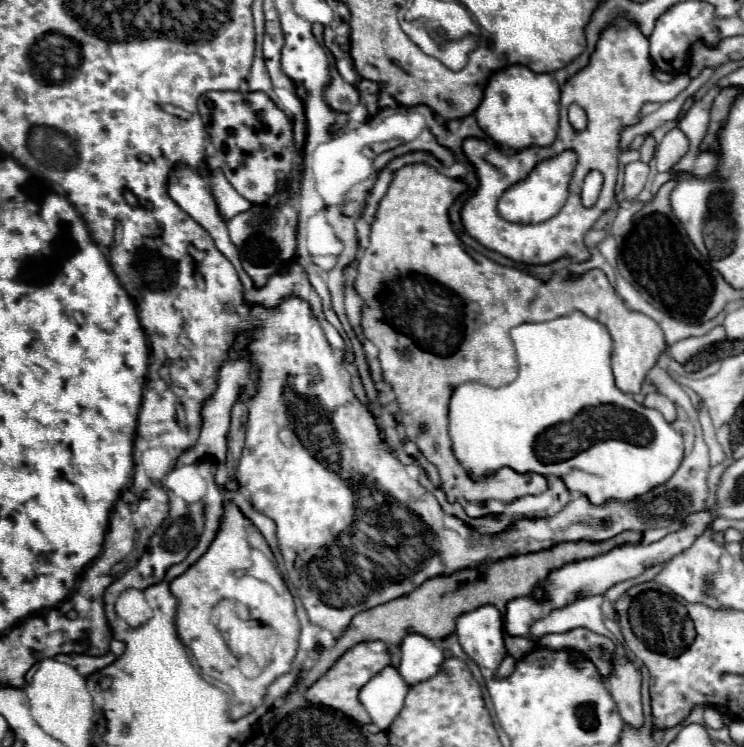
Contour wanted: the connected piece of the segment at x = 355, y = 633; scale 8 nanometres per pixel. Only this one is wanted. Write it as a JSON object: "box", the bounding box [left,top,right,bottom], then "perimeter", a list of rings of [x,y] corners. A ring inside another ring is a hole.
{"box":[300,532,642,690],"perimeter":[[[622,532],[610,540],[596,542],[596,544],[594,542],[564,542],[564,544],[554,546],[552,550],[544,550],[538,554],[526,554],[526,556],[514,556],[508,560],[500,560],[500,562],[494,562],[494,564],[484,566],[480,570],[466,570],[464,578],[468,582],[458,590],[456,590],[456,582],[460,576],[428,580],[420,588],[416,588],[416,592],[402,596],[400,600],[380,604],[376,608],[370,608],[368,612],[360,612],[360,616],[354,616],[352,624],[344,630],[344,634],[336,640],[336,644],[318,654],[312,670],[306,672],[306,676],[300,680],[300,690],[308,688],[312,682],[316,682],[316,678],[320,678],[324,674],[324,670],[328,670],[346,650],[350,650],[352,646],[356,646],[360,642],[382,640],[384,644],[388,644],[390,652],[398,652],[402,640],[408,634],[422,634],[430,640],[442,640],[454,632],[454,626],[456,626],[456,620],[460,614],[476,610],[484,604],[494,604],[504,614],[504,608],[510,600],[520,598],[520,596],[528,596],[534,590],[534,586],[540,580],[544,580],[544,576],[548,576],[548,572],[552,572],[552,568],[560,568],[560,564],[572,564],[572,560],[588,560],[592,556],[602,556],[604,552],[610,552],[612,548],[618,548],[620,544],[638,544],[640,538],[642,538],[640,532]],[[476,572],[486,572],[486,578],[484,580],[474,578]]]}

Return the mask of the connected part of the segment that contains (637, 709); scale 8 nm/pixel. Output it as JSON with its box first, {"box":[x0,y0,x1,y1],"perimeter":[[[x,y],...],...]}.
{"box":[600,656,644,728],"perimeter":[[[614,656],[610,664],[612,672],[606,678],[600,676],[600,680],[612,694],[622,720],[634,728],[640,728],[644,722],[640,702],[640,670],[632,664],[628,656]]]}

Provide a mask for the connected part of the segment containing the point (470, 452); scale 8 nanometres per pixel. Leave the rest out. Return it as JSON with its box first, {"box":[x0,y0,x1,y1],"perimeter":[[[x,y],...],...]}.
{"box":[448,312,684,504],"perimeter":[[[580,312],[568,314],[568,316],[560,316],[556,320],[548,320],[548,322],[536,322],[536,324],[518,324],[512,328],[512,340],[514,340],[514,348],[518,354],[518,378],[504,388],[486,388],[478,382],[468,382],[462,384],[454,390],[454,398],[450,398],[450,412],[448,412],[448,422],[450,422],[450,438],[452,438],[452,446],[454,446],[454,454],[458,458],[458,462],[468,470],[468,474],[474,480],[484,478],[486,474],[502,468],[502,466],[510,466],[516,472],[540,472],[544,476],[562,476],[562,480],[566,482],[568,490],[578,490],[582,494],[586,494],[590,498],[592,504],[602,504],[610,498],[616,500],[634,500],[636,496],[642,496],[644,492],[652,490],[654,486],[664,484],[680,466],[682,462],[682,452],[684,452],[684,442],[682,436],[664,420],[664,416],[658,410],[646,408],[638,402],[634,402],[626,392],[620,392],[616,388],[614,376],[612,376],[612,368],[610,368],[610,352],[612,352],[612,336],[610,332],[604,328],[604,324],[600,324],[598,320],[592,320]]]}

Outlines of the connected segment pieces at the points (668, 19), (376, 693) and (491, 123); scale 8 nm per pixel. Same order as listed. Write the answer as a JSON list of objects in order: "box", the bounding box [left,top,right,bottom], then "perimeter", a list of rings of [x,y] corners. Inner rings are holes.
[{"box":[650,2,718,74],"perimeter":[[[682,2],[672,6],[666,14],[662,14],[656,22],[656,28],[650,36],[650,56],[658,68],[666,72],[680,74],[686,68],[690,46],[702,38],[708,46],[718,42],[718,30],[714,28],[714,8],[708,2]]]},{"box":[358,666,410,730],"perimeter":[[[388,666],[380,670],[368,684],[364,684],[358,700],[370,714],[372,722],[380,730],[386,730],[394,716],[400,712],[408,688],[410,686],[404,684],[404,680],[400,680],[398,668]]]},{"box":[474,64,560,150],"perimeter":[[[512,64],[488,80],[482,106],[478,106],[474,116],[484,134],[494,142],[514,150],[524,150],[530,146],[548,146],[552,140],[556,140],[558,108],[560,86],[552,74],[536,74],[528,66]]]}]

